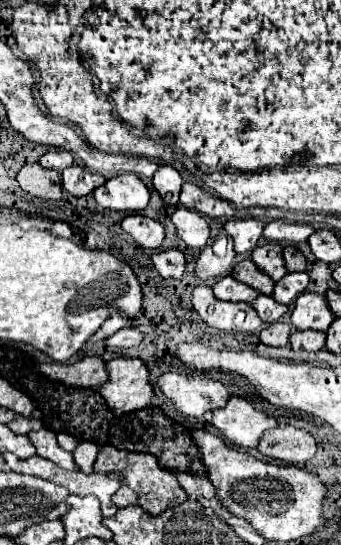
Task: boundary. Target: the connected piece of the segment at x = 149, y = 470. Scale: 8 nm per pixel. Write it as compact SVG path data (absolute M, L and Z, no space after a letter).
M105 445L99 451L99 457L95 461L95 471L99 473L109 473L109 471L117 471L125 475L125 485L119 489L119 493L113 495L113 501L117 507L127 507L127 505L139 505L143 507L147 513L151 515L159 515L175 505L181 505L187 501L187 493L183 491L183 487L177 483L175 475L171 475L171 471L159 467L157 459L151 453L133 453L133 451L121 451L117 447Z

